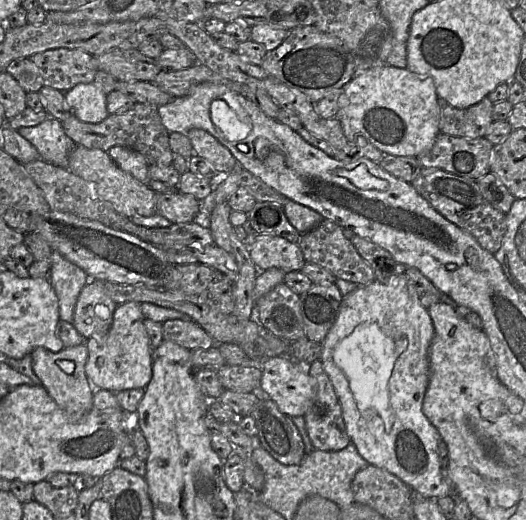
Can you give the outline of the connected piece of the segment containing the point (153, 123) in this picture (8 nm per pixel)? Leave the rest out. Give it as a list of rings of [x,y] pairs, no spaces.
[[[136,103],[127,112],[109,114],[102,122],[95,124],[80,121],[72,114],[61,124],[65,134],[75,145],[104,151],[114,146],[128,147],[143,154],[149,165],[169,166],[174,159],[174,153],[169,145],[170,132],[162,124],[156,105]]]

